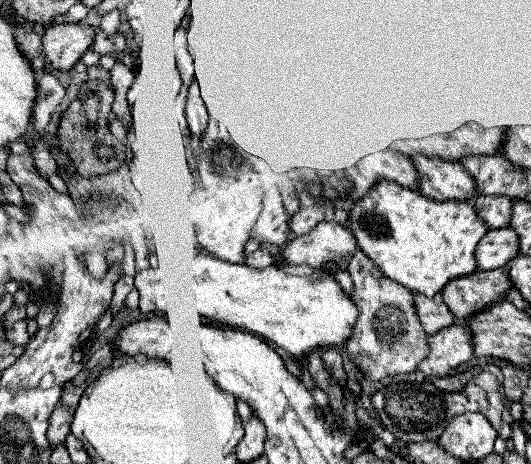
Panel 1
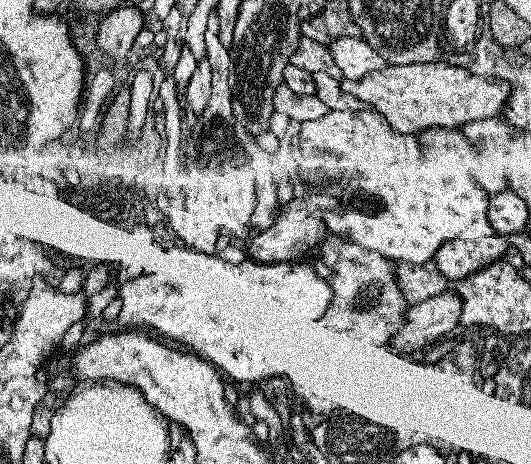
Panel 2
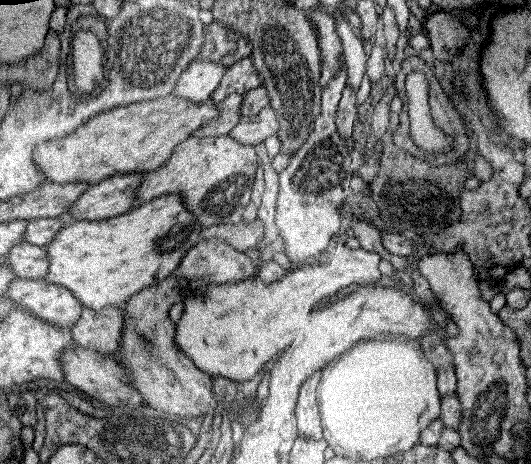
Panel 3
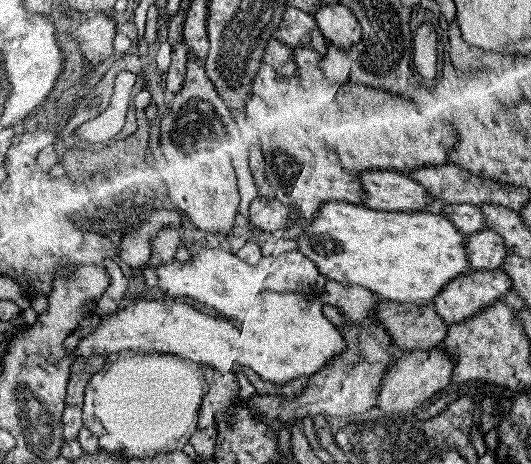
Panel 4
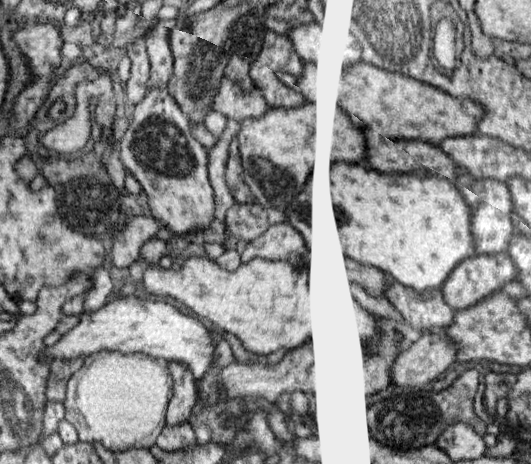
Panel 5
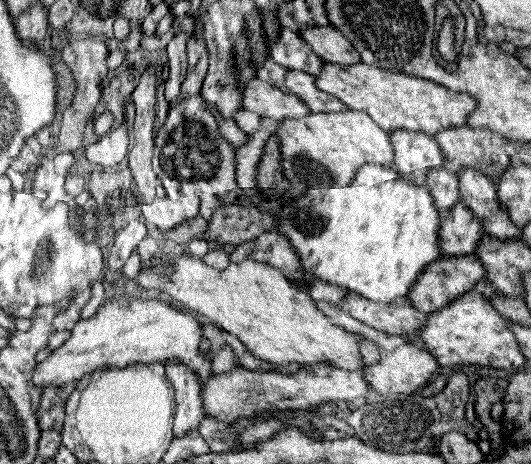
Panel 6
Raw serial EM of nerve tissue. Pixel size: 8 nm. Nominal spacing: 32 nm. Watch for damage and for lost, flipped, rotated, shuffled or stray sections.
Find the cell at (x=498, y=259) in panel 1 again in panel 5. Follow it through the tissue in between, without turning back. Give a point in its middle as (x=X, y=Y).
(x=492, y=229)

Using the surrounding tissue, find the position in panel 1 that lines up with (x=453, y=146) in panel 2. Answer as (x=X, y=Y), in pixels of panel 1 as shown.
(x=447, y=175)

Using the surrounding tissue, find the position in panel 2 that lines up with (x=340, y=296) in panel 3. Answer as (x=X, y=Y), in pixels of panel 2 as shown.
(x=161, y=337)

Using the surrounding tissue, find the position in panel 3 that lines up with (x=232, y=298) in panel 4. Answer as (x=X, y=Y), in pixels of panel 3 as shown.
(x=295, y=318)

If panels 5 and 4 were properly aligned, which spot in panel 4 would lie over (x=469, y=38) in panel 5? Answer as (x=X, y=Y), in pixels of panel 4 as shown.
(x=448, y=46)

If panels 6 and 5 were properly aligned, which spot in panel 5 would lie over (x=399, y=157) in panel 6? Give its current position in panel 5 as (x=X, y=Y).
(x=368, y=152)

